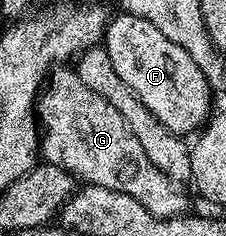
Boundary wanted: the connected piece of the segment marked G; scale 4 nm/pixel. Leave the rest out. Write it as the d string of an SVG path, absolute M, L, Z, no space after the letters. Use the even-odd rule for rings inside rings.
M65 67L54 68L48 74L35 102L40 156L48 164L72 173L78 182L131 195L131 199L143 203L151 215L182 216L186 209L185 197L177 190L180 188L166 173L157 170L151 159L147 159L147 151L143 151L139 139L131 135L131 127L127 127L123 115L119 115L103 95L95 95L72 68L61 68Z

